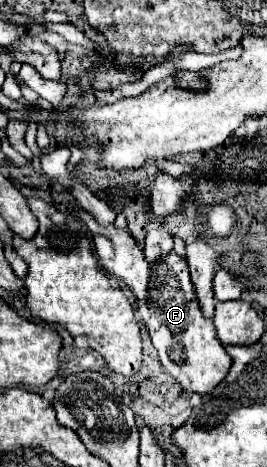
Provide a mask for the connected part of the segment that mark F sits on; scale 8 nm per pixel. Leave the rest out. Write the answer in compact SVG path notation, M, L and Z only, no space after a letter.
M172 252L164 260L156 262L150 272L148 330L152 344L160 354L164 370L172 378L176 378L186 392L196 392L204 396L224 380L232 366L232 360L220 340L216 340L216 328L212 328L212 320L204 320L200 312L186 260Z

